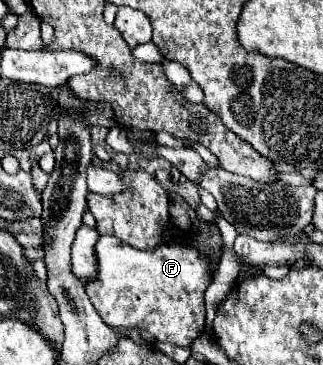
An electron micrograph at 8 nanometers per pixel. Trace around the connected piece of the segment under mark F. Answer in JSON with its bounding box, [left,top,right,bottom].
[86,236,214,346]

